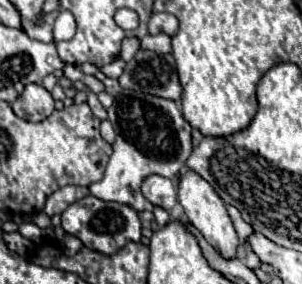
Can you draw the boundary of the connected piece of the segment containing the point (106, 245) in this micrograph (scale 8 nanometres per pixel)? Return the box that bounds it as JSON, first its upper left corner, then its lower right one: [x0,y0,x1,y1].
[62,196,140,254]

